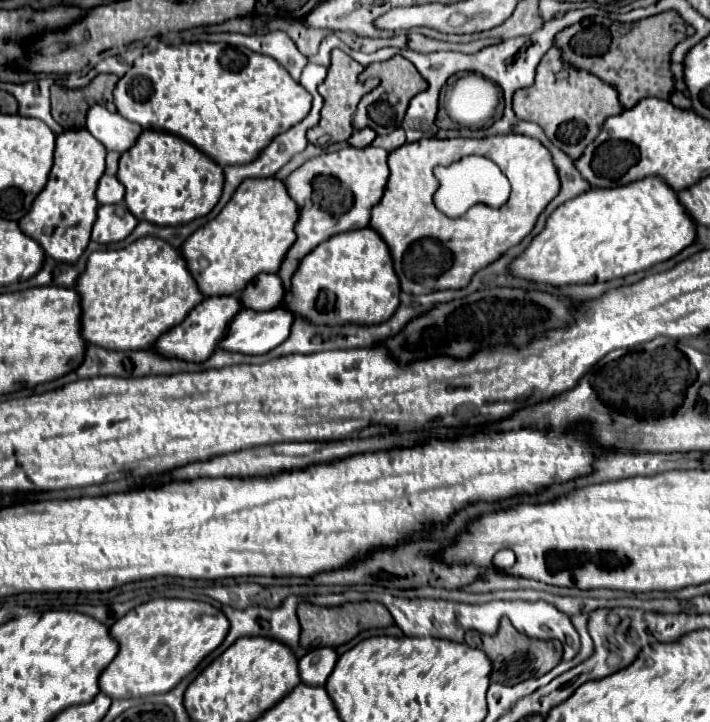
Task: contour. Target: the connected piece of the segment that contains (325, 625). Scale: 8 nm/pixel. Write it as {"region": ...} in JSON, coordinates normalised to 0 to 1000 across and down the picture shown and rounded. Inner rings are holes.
{"region":[[[424,835],[418,841],[418,855],[424,860],[424,896],[444,899],[444,896],[477,896],[494,888],[511,868],[548,868],[554,866],[551,849],[537,835],[486,835],[477,841],[449,841],[438,835]],[[520,843],[520,846],[517,846]],[[520,857],[520,860],[517,860]]]}

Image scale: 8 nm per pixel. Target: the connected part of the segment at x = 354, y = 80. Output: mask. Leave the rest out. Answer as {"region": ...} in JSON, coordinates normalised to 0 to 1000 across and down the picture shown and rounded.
{"region":[[[472,68],[466,73],[466,90],[463,90],[463,101],[458,107],[458,112],[449,118],[449,129],[458,137],[458,145],[452,151],[452,168],[432,181],[432,195],[441,201],[466,201],[466,198],[477,198],[477,195],[489,195],[492,187],[497,184],[497,173],[494,165],[500,159],[503,143],[508,140],[508,134],[514,129],[520,129],[523,123],[528,123],[534,118],[534,109],[517,109],[514,115],[506,112],[506,101],[511,98],[511,90],[506,90],[500,82],[494,82],[489,73]]]}

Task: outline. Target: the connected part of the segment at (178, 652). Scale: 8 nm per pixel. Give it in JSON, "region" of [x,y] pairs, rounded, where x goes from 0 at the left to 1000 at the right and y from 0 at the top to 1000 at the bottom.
{"region":[[[215,830],[185,843],[156,871],[168,891],[165,910],[139,938],[139,952],[156,968],[235,960],[261,940],[320,882],[323,860],[311,843],[263,830]]]}

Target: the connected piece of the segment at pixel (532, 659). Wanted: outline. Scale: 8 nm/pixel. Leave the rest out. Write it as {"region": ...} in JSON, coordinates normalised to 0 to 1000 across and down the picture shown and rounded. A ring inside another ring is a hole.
{"region":[[[706,857],[703,863],[703,874],[694,882],[677,882],[675,893],[677,902],[683,902],[683,907],[692,913],[692,943],[706,946],[706,949],[725,949],[751,938],[762,938],[770,929],[776,929],[787,916],[790,916],[790,904],[793,896],[787,888],[759,888],[759,885],[745,885],[742,880],[731,877],[717,857]]]}

